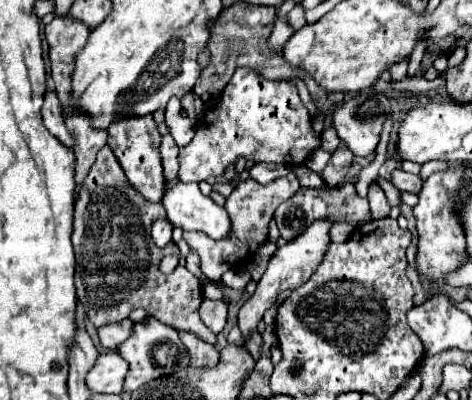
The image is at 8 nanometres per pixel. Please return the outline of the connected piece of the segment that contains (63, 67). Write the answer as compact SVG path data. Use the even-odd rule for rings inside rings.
M55 17L49 25L45 25L45 37L49 43L49 61L51 61L51 77L57 87L57 95L65 109L73 107L71 97L71 73L75 67L75 55L85 47L89 39L91 27L83 21L65 17Z

